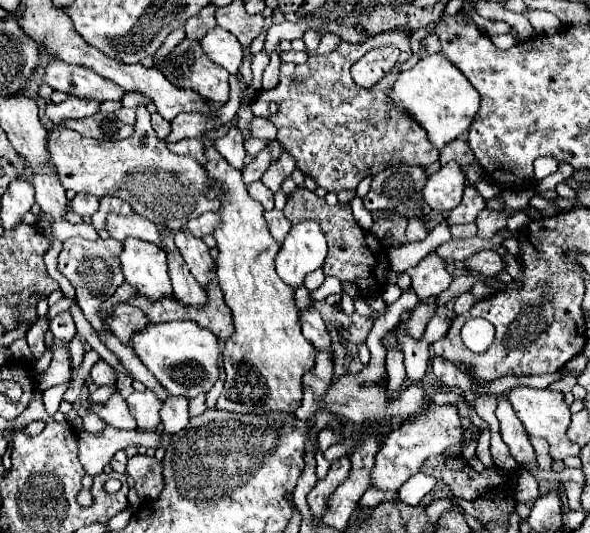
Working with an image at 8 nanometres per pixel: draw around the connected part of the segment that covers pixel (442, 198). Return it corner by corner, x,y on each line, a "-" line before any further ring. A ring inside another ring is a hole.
449,161
427,179
423,189
423,199
435,211
451,211
461,203
465,185
467,185
467,177
461,165

